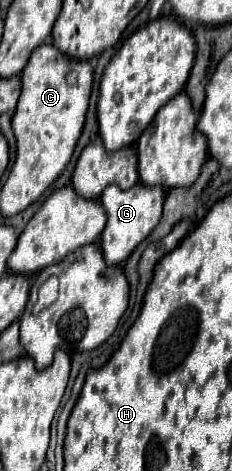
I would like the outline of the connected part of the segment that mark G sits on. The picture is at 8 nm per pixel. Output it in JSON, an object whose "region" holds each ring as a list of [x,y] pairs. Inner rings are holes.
{"region":[[[142,183],[126,191],[118,189],[118,185],[108,185],[104,189],[100,203],[106,211],[106,227],[102,231],[100,249],[108,265],[122,265],[128,259],[128,255],[136,249],[136,245],[152,233],[152,229],[160,221],[164,197],[166,197],[166,191],[162,187],[146,187]]]}

